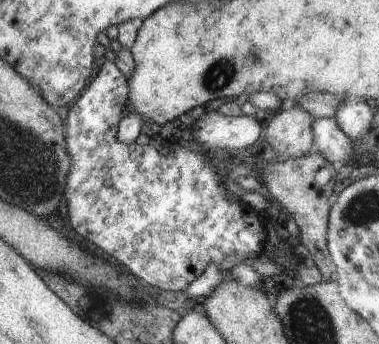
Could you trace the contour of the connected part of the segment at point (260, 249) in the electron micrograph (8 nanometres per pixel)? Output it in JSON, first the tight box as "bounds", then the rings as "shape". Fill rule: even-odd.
{"bounds":[64,59,267,292],"shape":[[[106,59],[102,64],[102,68],[96,72],[90,86],[84,90],[82,96],[77,97],[76,102],[68,111],[68,118],[65,119],[66,150],[68,150],[68,156],[72,160],[72,166],[70,166],[70,172],[66,176],[66,192],[64,194],[65,200],[68,202],[68,208],[70,208],[68,219],[71,226],[76,226],[76,232],[82,234],[81,238],[85,243],[96,244],[100,250],[114,256],[118,262],[124,264],[124,270],[135,275],[143,284],[150,284],[156,286],[156,288],[162,288],[162,290],[174,290],[174,292],[186,290],[188,284],[192,284],[210,263],[219,265],[227,256],[232,254],[240,258],[242,262],[248,258],[262,257],[264,255],[264,244],[266,244],[267,220],[261,213],[257,214],[248,204],[241,202],[239,198],[230,194],[224,186],[224,173],[217,170],[213,164],[210,164],[208,158],[202,156],[202,152],[194,152],[190,148],[178,145],[172,154],[164,156],[158,153],[150,144],[140,145],[136,142],[122,144],[122,142],[116,140],[119,122],[124,114],[124,108],[128,100],[128,90],[129,86],[125,74],[116,66],[114,61]]]}

